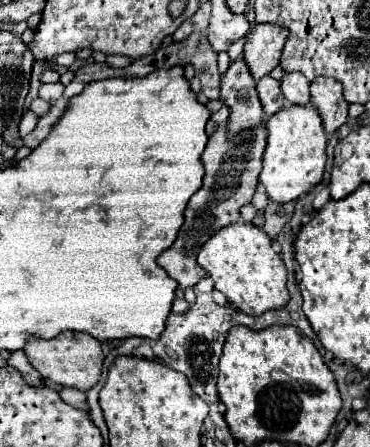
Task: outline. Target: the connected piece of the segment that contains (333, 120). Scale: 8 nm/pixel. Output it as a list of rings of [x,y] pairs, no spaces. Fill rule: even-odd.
[[[315,78],[311,82],[311,104],[323,118],[325,132],[335,132],[347,122],[347,100],[343,98],[341,84],[335,78]]]

